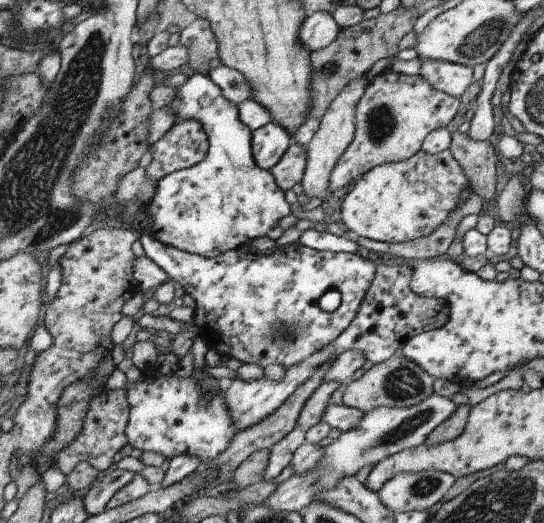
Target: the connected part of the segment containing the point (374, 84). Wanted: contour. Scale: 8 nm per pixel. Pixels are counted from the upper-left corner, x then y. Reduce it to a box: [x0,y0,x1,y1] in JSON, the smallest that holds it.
[328,70,459,201]

